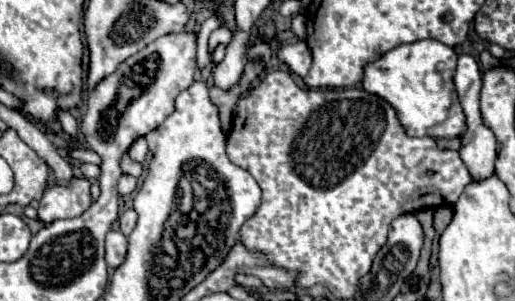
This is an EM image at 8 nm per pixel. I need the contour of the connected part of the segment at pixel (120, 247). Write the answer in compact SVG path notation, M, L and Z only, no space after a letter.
M109 231L105 239L105 259L109 267L119 267L127 255L127 237L121 231Z

